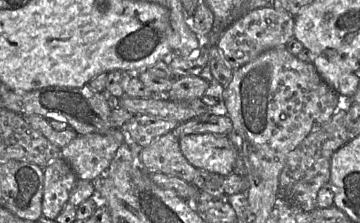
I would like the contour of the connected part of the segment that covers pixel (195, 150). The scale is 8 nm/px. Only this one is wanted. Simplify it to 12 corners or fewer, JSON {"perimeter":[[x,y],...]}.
{"perimeter":[[186,135],[179,146],[197,169],[228,176],[239,152],[227,135]]}

